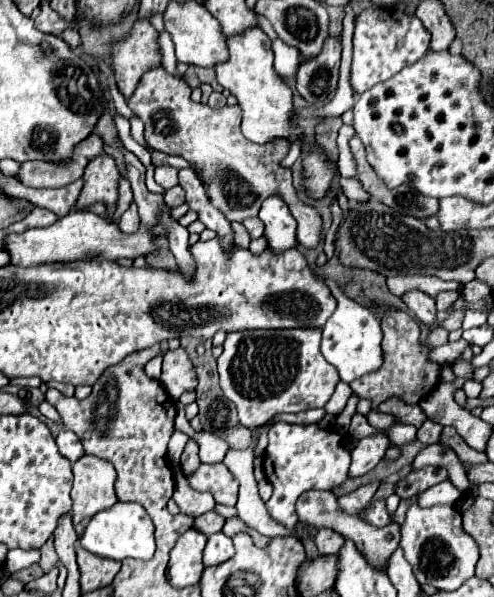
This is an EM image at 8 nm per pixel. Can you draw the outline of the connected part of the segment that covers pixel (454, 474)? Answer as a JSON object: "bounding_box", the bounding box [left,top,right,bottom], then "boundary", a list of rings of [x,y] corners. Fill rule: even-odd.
{"bounding_box":[413,444,478,497],"boundary":[[[431,444],[431,446],[423,448],[413,462],[413,470],[419,470],[429,464],[445,467],[449,479],[461,492],[469,492],[473,497],[478,495],[477,486],[469,482],[460,459],[451,448],[441,446],[441,444]]]}

